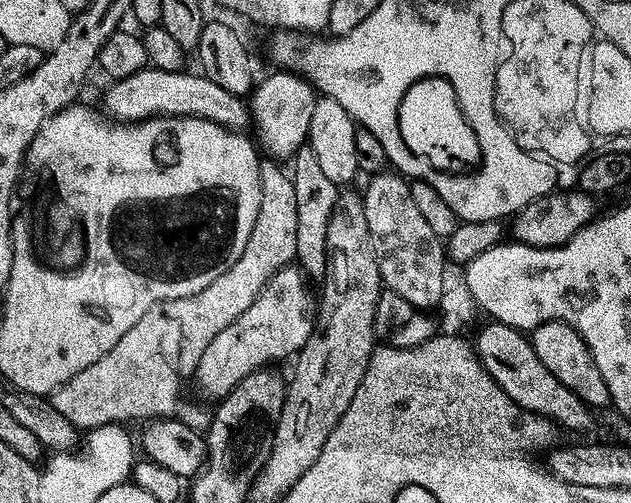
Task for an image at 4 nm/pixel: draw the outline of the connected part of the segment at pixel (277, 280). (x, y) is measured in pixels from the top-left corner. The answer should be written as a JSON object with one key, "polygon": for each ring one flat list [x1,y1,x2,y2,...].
{"polygon":[[286,266,279,269,243,314,239,314,203,350,197,363,195,381,209,396,224,398,243,378,262,371,272,360,292,357,315,327,315,296,309,293,307,277,300,267]]}

